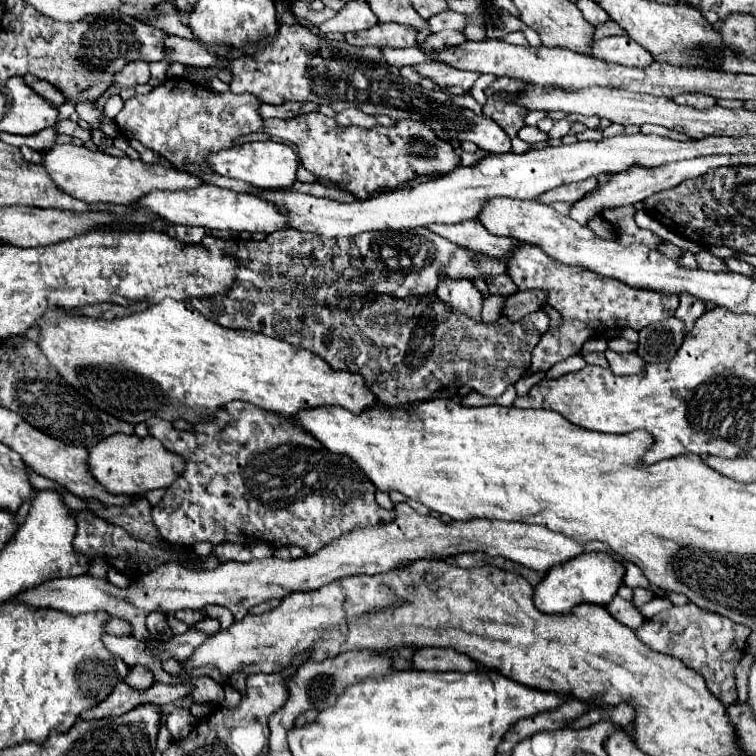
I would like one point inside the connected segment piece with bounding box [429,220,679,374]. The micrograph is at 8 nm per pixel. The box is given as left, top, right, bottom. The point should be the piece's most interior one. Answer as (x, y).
(589, 303)

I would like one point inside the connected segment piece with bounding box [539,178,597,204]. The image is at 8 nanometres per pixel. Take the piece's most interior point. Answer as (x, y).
(570, 192)

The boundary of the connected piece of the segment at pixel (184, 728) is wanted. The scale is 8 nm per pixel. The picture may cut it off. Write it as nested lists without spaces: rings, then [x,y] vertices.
[[[175,708],[169,716],[167,716],[167,728],[171,732],[171,738],[173,740],[179,740],[183,736],[187,736],[191,732],[191,726],[195,724],[197,720],[193,718],[193,714],[185,708]]]

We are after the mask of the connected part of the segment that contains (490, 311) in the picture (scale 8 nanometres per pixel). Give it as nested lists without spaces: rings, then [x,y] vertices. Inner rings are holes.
[[[487,294],[483,302],[483,322],[495,322],[505,306],[505,298],[499,298],[499,294]]]

